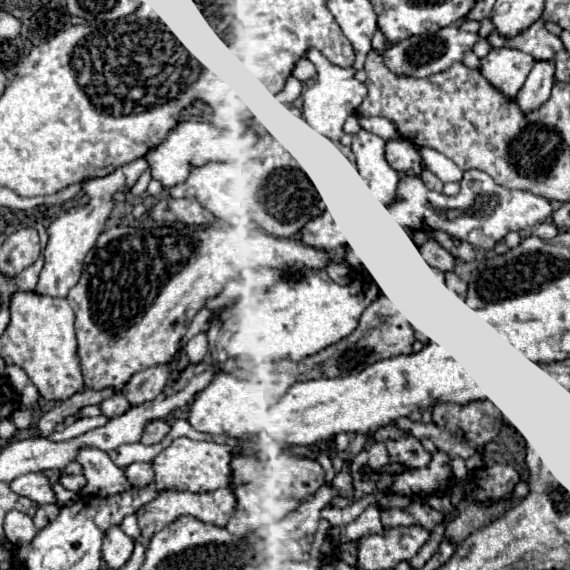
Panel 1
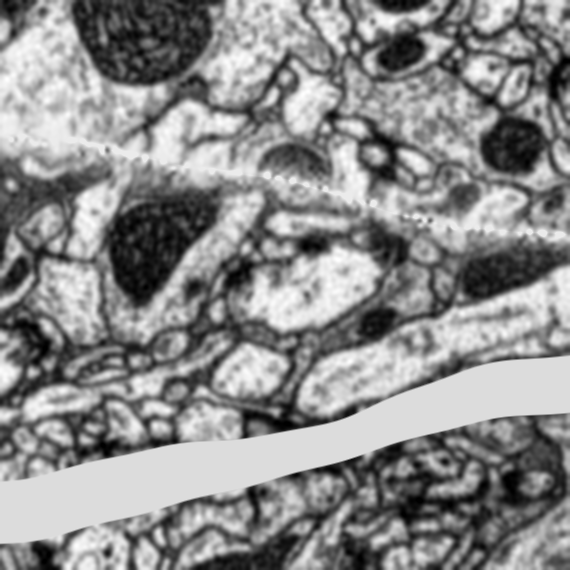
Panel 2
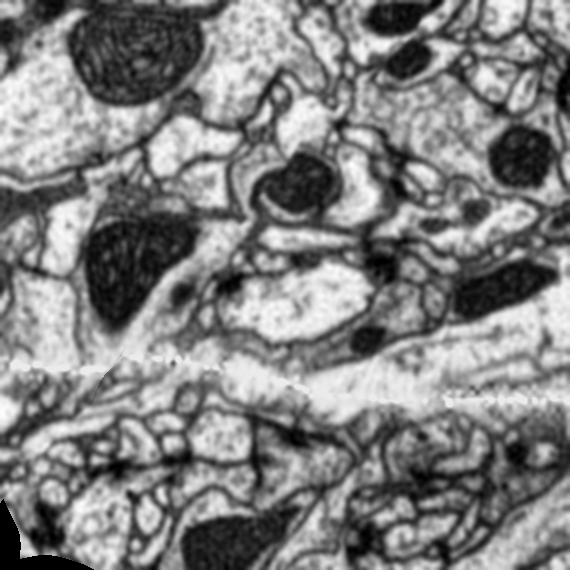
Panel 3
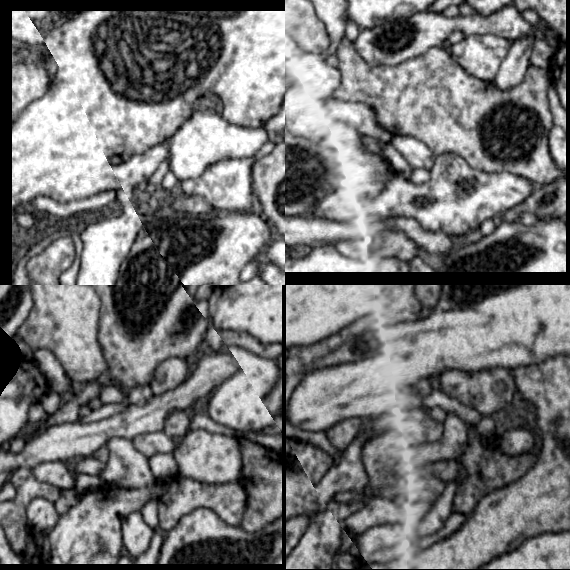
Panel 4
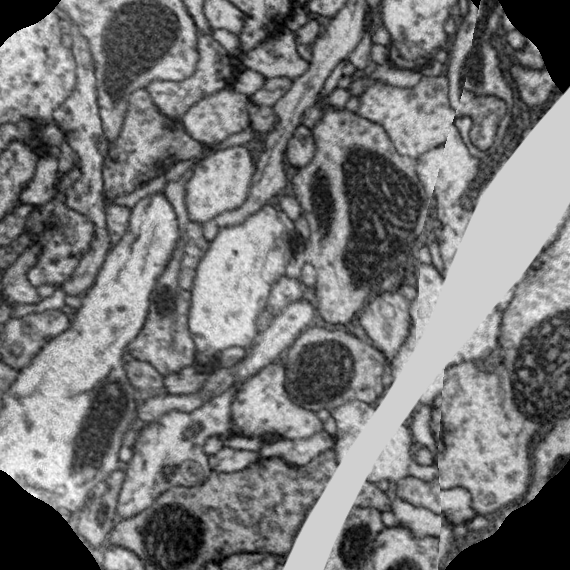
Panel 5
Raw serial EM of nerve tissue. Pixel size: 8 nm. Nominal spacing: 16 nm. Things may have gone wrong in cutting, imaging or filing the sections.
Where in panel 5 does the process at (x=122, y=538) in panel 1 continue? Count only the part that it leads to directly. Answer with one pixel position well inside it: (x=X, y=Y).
(x=220, y=14)

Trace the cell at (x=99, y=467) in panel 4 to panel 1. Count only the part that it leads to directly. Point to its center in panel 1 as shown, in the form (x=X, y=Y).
(x=69, y=482)

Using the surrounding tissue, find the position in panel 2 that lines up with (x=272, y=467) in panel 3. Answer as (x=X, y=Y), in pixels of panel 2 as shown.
(x=268, y=500)

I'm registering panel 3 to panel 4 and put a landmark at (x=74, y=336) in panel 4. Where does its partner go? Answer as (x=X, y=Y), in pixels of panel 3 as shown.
(x=51, y=332)

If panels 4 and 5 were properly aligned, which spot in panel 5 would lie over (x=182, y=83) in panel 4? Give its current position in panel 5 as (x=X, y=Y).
(x=525, y=357)

